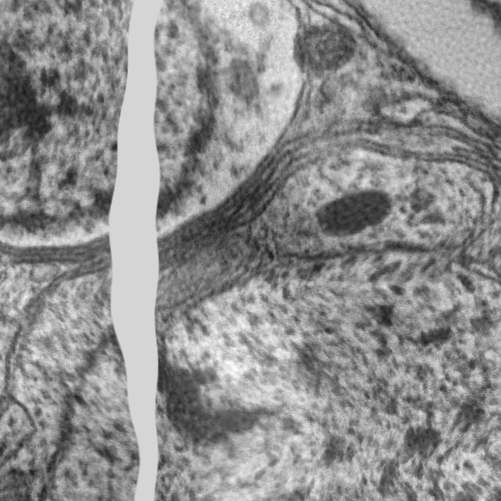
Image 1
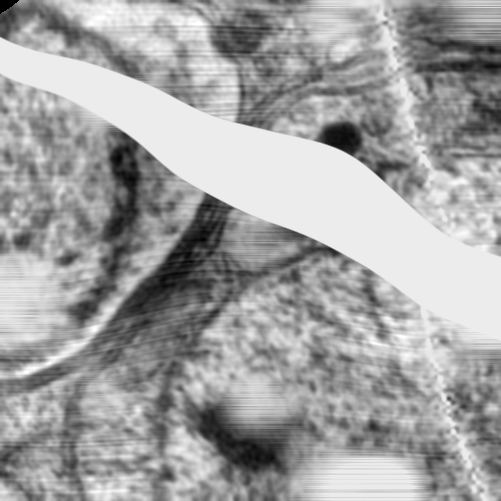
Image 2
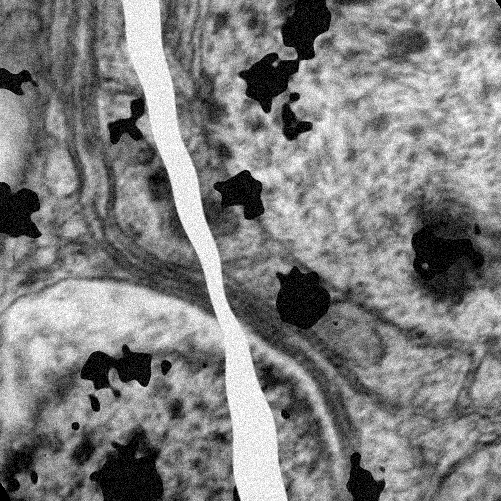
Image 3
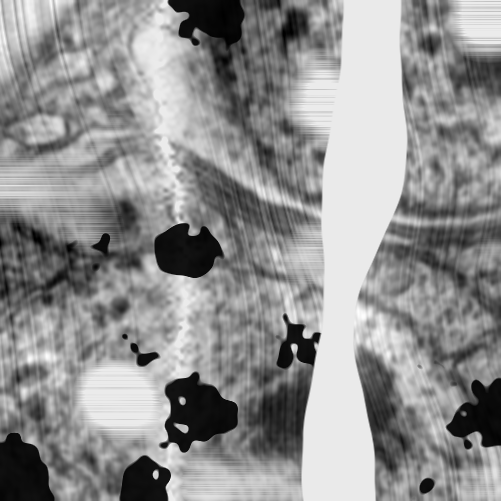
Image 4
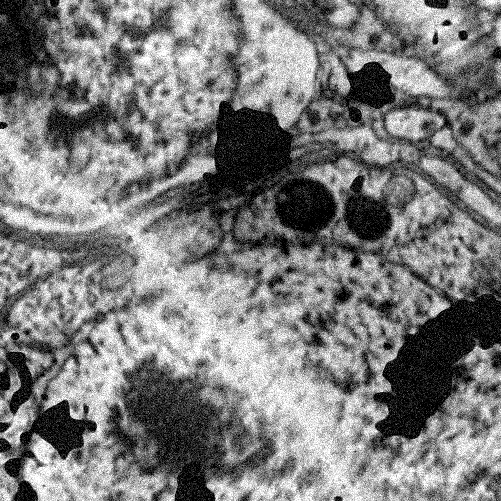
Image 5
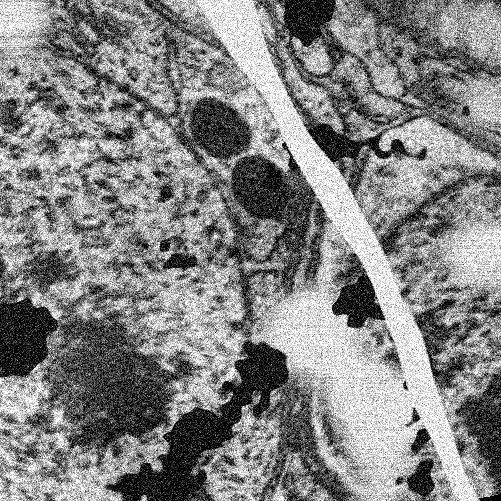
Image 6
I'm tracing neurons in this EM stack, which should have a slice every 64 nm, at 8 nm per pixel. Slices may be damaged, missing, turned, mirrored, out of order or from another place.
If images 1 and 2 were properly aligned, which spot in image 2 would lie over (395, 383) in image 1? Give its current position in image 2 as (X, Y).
(406, 363)

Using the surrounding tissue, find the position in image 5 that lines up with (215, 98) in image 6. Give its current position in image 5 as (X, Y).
(393, 206)

